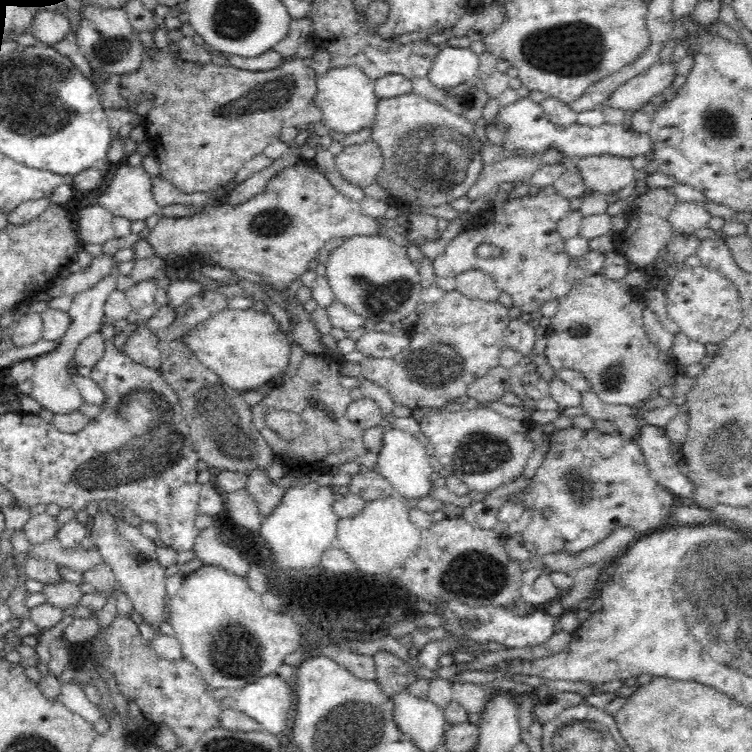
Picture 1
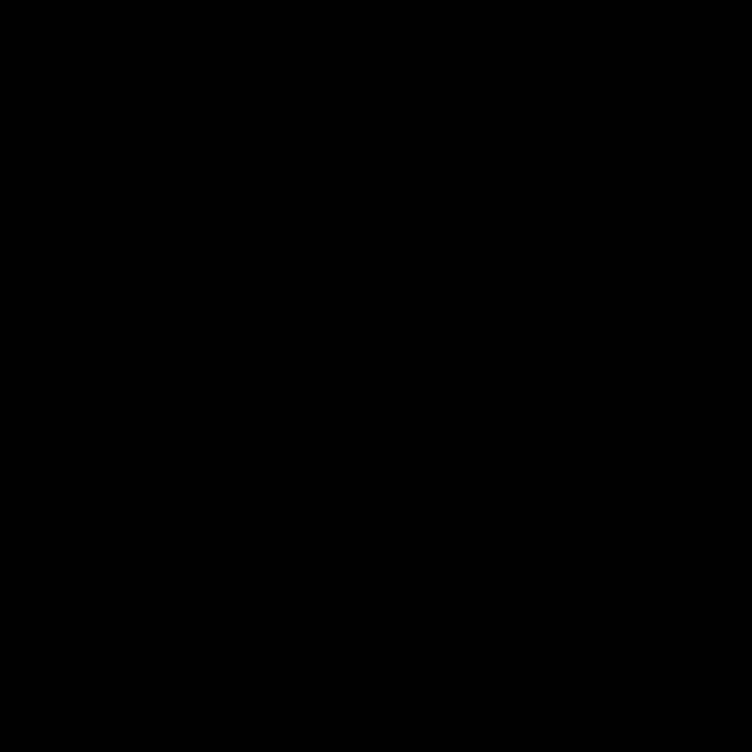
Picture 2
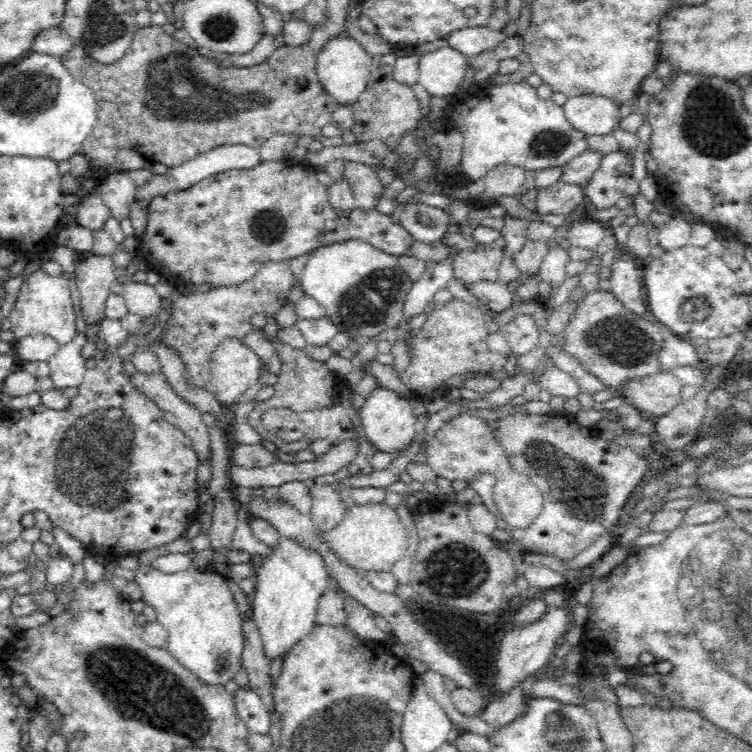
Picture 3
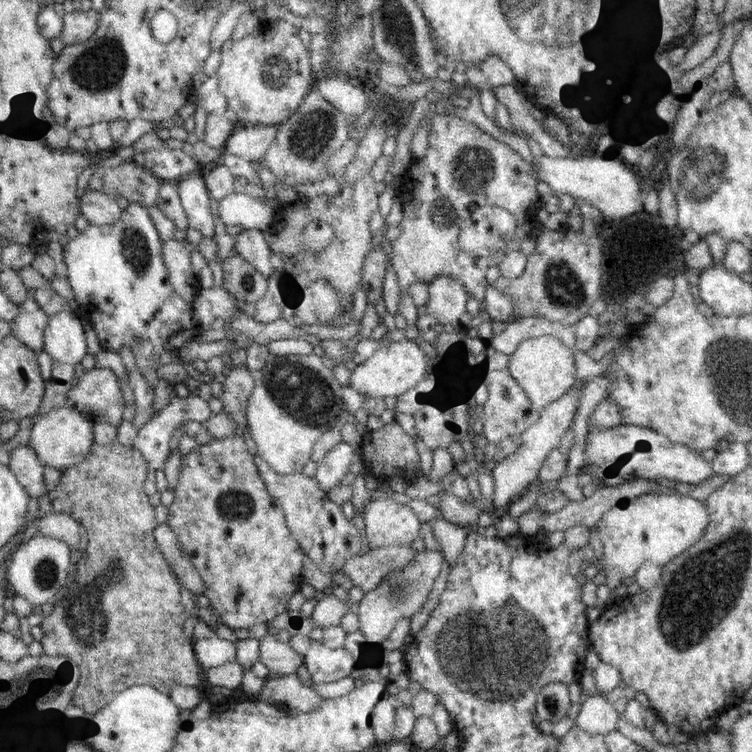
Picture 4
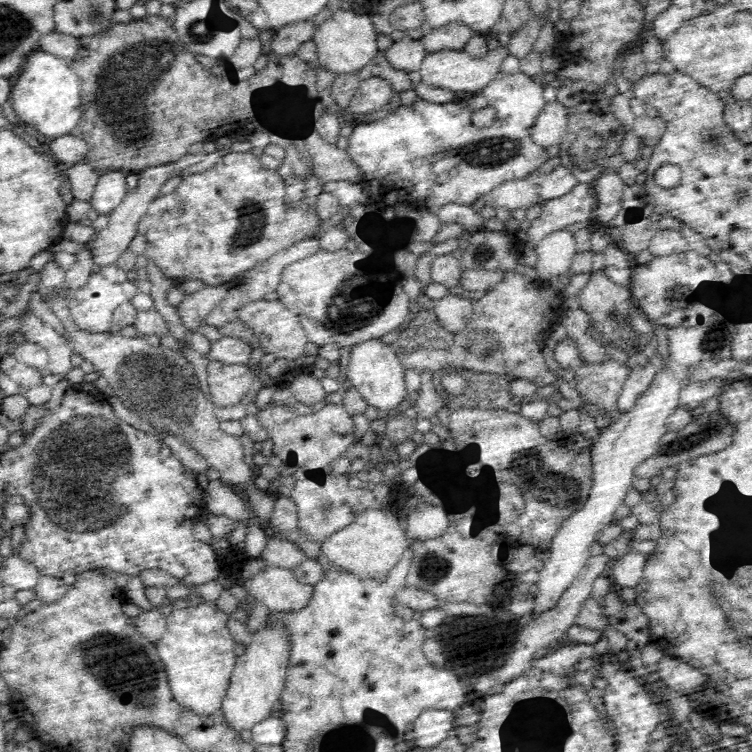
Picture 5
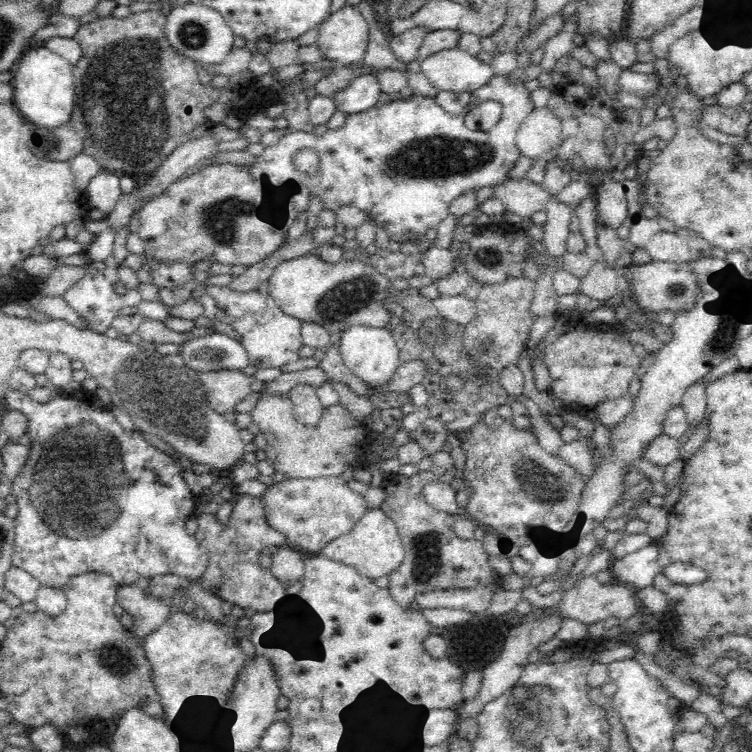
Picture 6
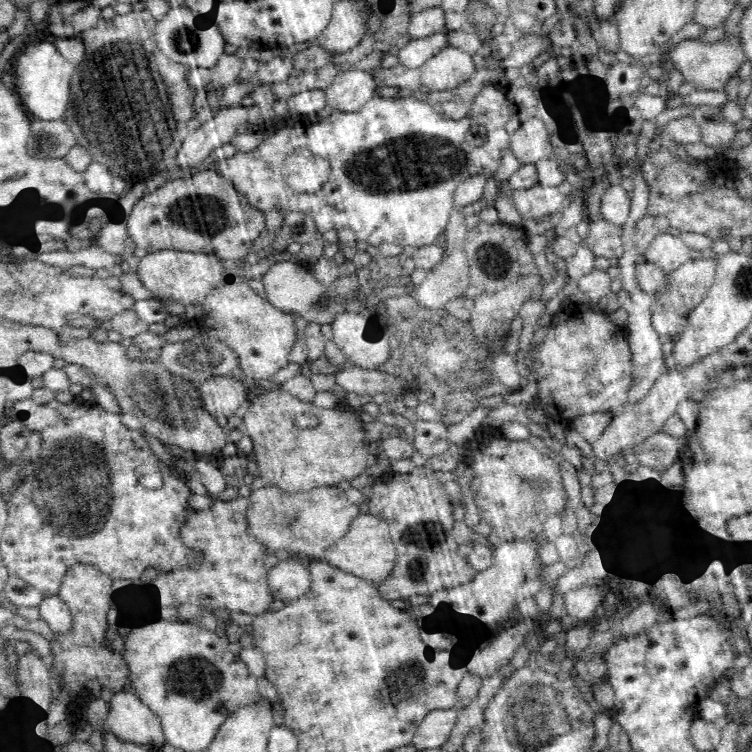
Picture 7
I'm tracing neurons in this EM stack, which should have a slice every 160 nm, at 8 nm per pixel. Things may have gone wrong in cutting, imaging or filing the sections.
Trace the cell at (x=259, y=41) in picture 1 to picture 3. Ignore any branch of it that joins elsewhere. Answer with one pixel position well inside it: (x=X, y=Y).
(x=220, y=18)

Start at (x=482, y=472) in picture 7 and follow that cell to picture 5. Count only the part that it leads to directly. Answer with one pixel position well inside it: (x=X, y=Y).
(x=555, y=484)

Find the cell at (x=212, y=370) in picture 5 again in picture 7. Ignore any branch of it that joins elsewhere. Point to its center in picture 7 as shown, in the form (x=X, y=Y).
(x=223, y=396)

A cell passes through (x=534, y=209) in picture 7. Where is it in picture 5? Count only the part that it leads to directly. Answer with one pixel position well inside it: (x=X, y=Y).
(x=517, y=194)

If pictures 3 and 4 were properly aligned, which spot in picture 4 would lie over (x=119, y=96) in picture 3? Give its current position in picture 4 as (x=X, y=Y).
(x=120, y=657)

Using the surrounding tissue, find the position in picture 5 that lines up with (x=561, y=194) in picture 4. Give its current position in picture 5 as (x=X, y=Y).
(x=541, y=577)

